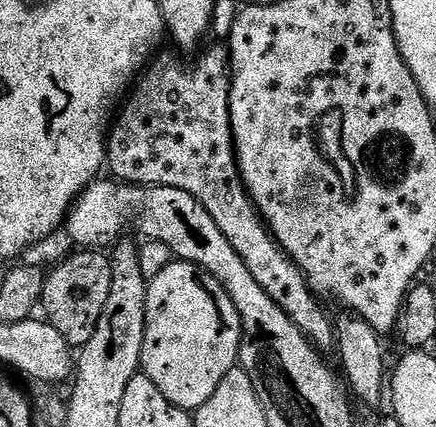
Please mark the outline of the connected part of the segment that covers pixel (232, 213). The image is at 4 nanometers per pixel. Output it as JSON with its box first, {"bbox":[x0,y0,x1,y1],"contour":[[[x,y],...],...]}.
{"bbox":[107,45,335,347],"contour":[[[226,45],[209,46],[198,55],[200,58],[192,66],[171,54],[160,53],[146,67],[128,97],[129,102],[124,103],[123,112],[121,110],[118,113],[108,133],[107,168],[110,168],[110,175],[116,181],[126,182],[127,185],[148,188],[168,186],[181,188],[181,192],[189,192],[189,196],[193,196],[193,200],[200,202],[205,212],[213,216],[213,224],[221,228],[221,236],[225,236],[225,240],[233,244],[233,252],[241,256],[245,268],[249,268],[253,280],[257,280],[257,284],[265,288],[273,304],[277,304],[277,308],[281,308],[281,312],[285,312],[285,316],[289,316],[289,320],[293,320],[293,324],[297,324],[299,331],[315,343],[316,347],[332,345],[335,342],[332,315],[325,314],[319,307],[320,299],[309,288],[307,277],[275,243],[243,186],[243,179],[239,176],[239,164],[235,160],[235,141],[231,135],[231,52]]]}

